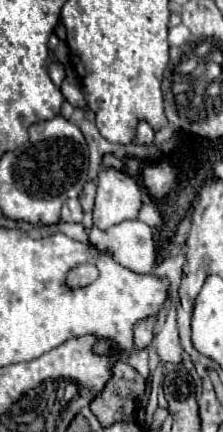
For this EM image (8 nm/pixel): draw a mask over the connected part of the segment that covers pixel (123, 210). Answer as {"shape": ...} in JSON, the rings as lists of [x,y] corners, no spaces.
{"shape":[[[103,169],[99,173],[93,209],[93,223],[99,229],[109,229],[121,221],[137,219],[141,205],[139,185],[129,175],[115,169]]]}

